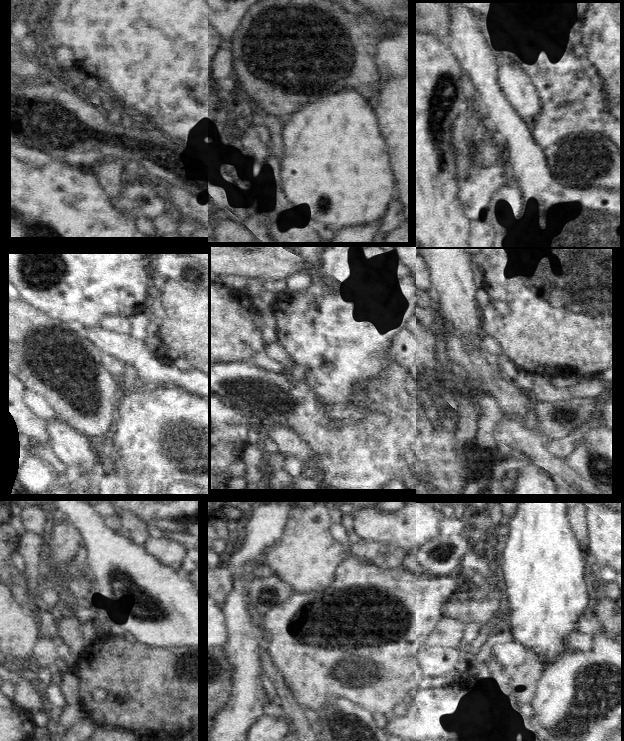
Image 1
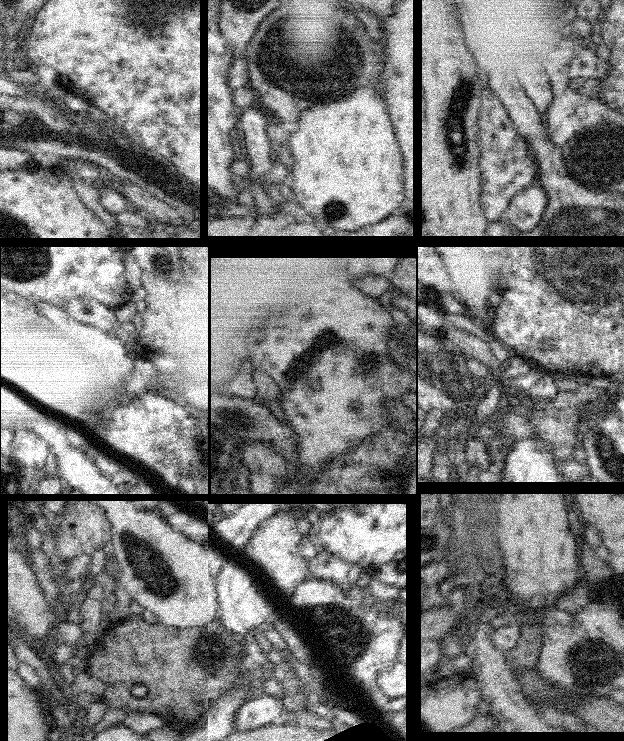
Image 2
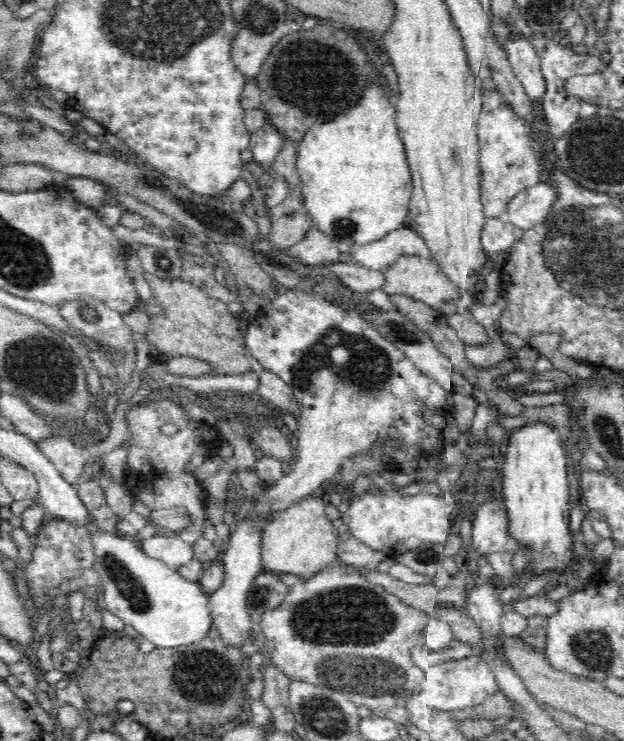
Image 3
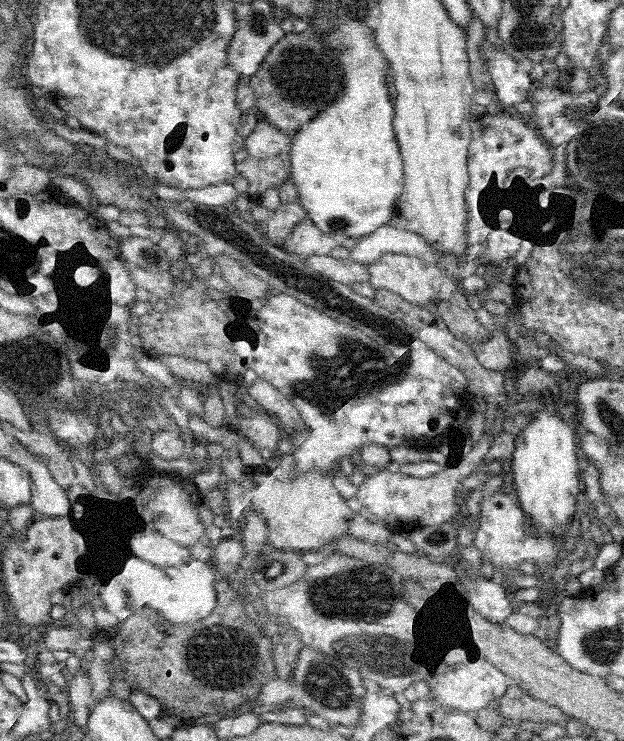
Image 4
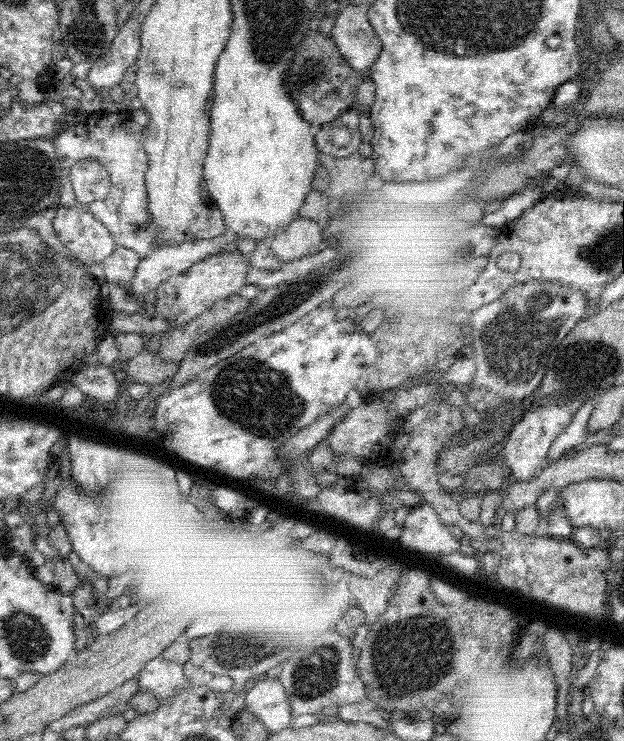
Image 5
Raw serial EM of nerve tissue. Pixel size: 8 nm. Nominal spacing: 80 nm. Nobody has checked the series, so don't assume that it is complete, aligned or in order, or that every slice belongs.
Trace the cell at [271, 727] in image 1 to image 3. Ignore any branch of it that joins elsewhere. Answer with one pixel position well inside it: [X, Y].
[240, 740]

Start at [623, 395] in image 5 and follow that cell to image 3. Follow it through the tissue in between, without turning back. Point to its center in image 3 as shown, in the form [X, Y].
[24, 419]

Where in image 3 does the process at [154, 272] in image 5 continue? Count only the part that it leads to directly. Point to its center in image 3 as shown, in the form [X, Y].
[380, 256]

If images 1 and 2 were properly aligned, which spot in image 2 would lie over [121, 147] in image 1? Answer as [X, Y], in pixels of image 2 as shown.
[87, 145]

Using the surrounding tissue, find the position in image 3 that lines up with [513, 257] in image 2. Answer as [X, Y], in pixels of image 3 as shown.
[517, 251]

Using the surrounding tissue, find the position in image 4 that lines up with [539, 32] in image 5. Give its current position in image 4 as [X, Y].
[73, 41]

